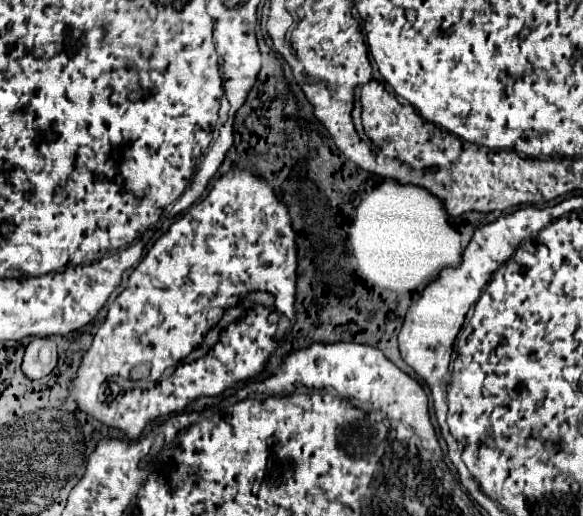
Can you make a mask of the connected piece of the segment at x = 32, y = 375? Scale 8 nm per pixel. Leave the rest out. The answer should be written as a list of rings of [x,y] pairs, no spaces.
[[[34,339],[28,343],[24,361],[22,361],[22,373],[28,379],[40,379],[46,377],[58,361],[56,343],[52,339]]]

